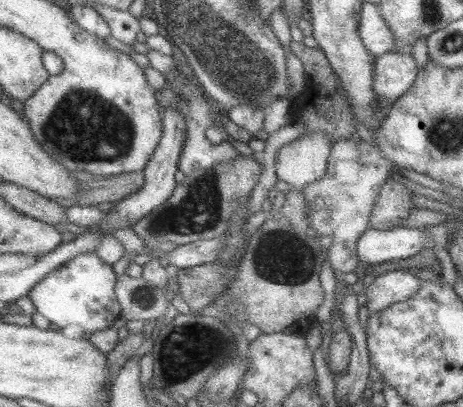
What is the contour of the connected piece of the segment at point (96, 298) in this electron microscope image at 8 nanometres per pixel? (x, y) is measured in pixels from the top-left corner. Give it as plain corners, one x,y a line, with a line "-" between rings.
91,250
81,252
57,269
49,271
31,287
27,296
35,306
35,313
45,317
52,328
75,323
83,327
85,335
89,336
109,327
121,313
119,302
115,299
115,283
116,275
112,266
103,263
94,250

